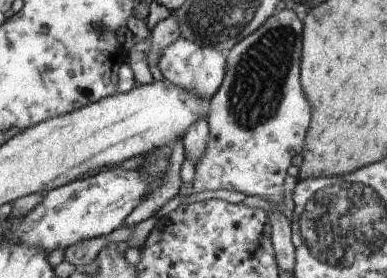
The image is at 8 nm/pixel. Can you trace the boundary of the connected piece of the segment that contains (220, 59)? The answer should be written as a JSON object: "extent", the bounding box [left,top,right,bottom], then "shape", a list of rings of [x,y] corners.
{"extent":[157,36,227,101],"shape":[[[184,36],[164,49],[157,65],[166,79],[196,92],[197,97],[210,101],[218,93],[227,74],[227,56],[223,51],[212,46],[201,46]]]}

